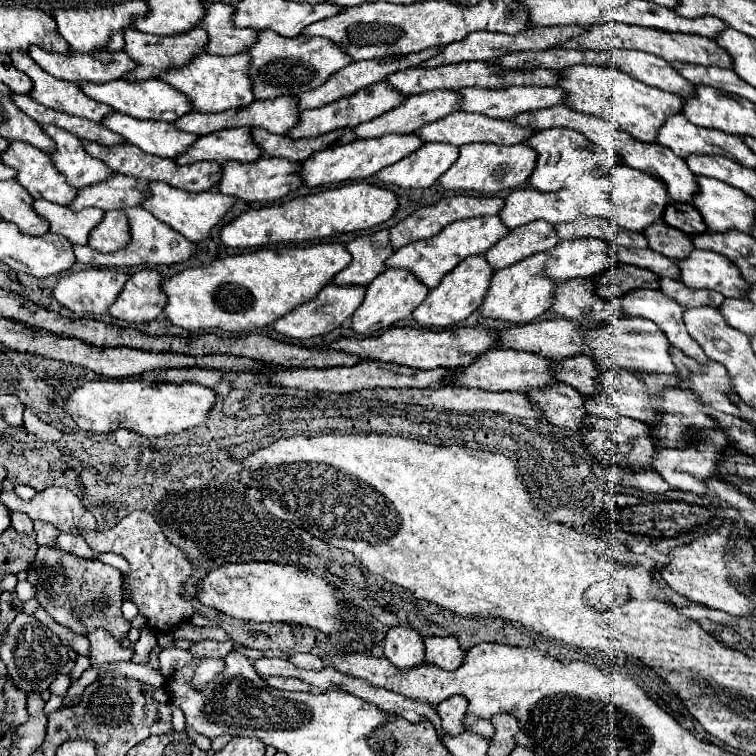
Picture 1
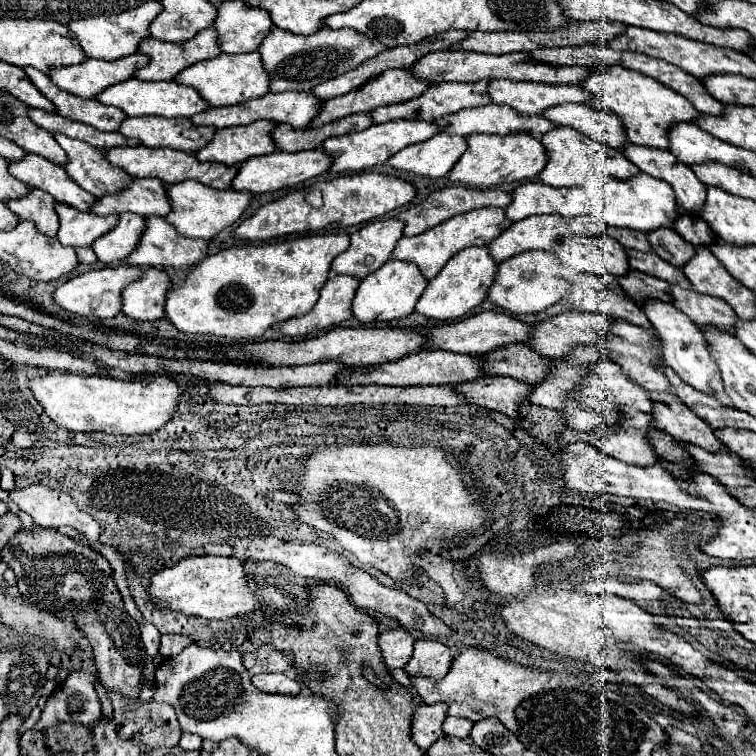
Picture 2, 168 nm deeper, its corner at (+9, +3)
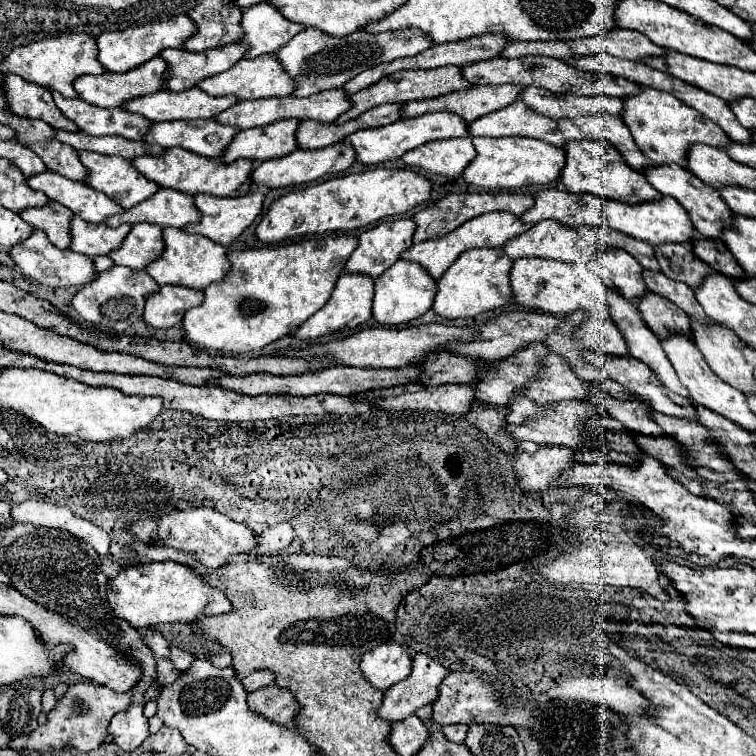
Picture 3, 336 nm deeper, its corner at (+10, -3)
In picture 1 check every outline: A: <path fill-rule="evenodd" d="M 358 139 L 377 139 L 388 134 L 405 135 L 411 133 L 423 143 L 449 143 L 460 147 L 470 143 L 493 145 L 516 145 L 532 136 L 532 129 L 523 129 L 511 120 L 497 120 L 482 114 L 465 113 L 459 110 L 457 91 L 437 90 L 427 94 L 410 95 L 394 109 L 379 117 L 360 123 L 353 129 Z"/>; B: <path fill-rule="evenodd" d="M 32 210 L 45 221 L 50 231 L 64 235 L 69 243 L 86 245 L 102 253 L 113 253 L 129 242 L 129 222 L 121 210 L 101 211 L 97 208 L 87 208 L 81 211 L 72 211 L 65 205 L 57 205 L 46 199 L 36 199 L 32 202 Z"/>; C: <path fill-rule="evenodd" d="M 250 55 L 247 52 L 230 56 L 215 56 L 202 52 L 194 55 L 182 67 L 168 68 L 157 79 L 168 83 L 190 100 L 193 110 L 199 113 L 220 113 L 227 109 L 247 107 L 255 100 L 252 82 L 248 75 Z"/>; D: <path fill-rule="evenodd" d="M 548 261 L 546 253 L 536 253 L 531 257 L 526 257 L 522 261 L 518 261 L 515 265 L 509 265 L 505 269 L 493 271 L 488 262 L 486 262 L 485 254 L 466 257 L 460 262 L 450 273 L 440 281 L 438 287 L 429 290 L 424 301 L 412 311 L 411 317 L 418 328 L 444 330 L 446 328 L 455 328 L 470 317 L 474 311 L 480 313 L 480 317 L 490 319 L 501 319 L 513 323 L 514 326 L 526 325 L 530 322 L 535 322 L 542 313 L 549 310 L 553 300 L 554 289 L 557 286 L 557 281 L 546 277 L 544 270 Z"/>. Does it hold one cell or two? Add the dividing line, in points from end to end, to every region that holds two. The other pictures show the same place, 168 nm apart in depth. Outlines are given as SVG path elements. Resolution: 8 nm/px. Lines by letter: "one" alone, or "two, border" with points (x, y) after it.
A: two, border (458, 110), (453, 110), (445, 116), (427, 122), (411, 133)
B: two, border (104, 212), (100, 222), (88, 235), (87, 243)
C: one
D: two, border (494, 271), (487, 290), (478, 309)

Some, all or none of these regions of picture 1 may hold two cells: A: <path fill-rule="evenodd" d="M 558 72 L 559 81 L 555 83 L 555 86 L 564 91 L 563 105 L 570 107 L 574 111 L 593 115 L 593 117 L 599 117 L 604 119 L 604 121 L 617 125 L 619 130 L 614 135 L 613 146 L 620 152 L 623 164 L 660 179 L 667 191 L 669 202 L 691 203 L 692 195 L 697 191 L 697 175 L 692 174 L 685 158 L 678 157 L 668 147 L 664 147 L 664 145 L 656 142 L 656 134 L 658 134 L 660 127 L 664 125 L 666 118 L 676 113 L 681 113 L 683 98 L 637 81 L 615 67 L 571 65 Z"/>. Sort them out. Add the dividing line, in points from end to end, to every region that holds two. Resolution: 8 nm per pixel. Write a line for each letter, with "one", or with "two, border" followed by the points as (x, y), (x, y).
A: two, border (619, 130), (625, 130), (638, 140), (655, 142)

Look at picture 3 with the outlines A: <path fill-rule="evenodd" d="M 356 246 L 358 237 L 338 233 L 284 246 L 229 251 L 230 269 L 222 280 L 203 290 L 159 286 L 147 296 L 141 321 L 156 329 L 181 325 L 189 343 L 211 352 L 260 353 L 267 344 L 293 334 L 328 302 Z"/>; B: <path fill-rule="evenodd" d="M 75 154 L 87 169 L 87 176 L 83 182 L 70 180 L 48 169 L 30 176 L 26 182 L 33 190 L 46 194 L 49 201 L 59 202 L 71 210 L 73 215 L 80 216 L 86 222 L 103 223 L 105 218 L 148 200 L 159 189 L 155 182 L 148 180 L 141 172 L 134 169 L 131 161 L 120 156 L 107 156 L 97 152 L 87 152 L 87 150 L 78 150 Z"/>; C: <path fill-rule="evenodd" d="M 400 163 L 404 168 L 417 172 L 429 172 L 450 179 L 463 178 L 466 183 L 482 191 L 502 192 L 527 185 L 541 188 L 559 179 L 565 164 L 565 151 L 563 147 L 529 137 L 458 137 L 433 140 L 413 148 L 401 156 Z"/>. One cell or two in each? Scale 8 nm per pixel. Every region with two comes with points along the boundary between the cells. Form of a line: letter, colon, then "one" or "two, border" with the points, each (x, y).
A: two, border (202, 290), (201, 302), (190, 307), (182, 315), (181, 324)
B: two, border (83, 182), (91, 188), (103, 192), (123, 209)
C: two, border (471, 137), (471, 144), (476, 152), (461, 171), (461, 177)

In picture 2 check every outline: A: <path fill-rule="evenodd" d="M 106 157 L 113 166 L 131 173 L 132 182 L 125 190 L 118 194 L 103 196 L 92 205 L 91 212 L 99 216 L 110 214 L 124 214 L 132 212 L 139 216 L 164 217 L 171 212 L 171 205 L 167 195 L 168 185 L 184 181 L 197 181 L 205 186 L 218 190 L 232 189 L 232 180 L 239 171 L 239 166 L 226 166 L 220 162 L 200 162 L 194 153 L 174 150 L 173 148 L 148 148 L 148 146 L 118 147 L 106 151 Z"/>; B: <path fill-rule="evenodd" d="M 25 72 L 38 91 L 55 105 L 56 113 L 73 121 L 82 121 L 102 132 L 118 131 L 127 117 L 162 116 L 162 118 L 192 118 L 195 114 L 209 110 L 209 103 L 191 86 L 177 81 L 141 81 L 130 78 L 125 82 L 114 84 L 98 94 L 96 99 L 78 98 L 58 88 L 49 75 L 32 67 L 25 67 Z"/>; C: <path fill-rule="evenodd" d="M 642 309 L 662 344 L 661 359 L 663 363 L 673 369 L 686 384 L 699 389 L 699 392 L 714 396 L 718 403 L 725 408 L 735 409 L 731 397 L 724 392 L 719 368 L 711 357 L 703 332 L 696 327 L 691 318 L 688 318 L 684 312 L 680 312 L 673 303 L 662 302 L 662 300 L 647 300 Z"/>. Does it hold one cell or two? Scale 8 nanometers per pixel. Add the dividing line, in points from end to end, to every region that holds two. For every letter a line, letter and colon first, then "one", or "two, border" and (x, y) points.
A: two, border (133, 178), (156, 177), (168, 184)
B: two, border (96, 99), (106, 104), (115, 105), (127, 116)
C: one

